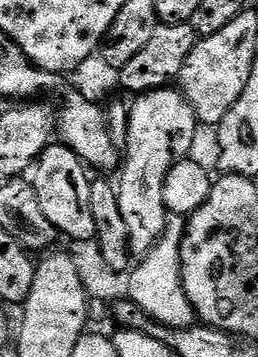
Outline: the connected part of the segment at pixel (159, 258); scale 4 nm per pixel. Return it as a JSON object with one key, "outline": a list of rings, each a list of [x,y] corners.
{"outline":[[[169,215],[160,240],[131,268],[129,274],[128,298],[134,300],[154,321],[167,327],[191,327],[197,322],[196,311],[186,297],[180,272],[180,250],[185,222],[183,215]]]}

